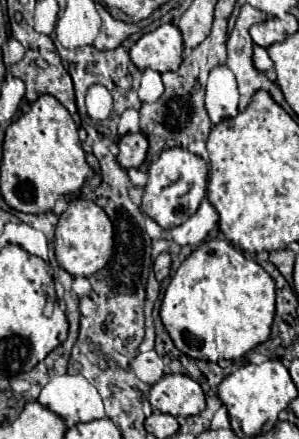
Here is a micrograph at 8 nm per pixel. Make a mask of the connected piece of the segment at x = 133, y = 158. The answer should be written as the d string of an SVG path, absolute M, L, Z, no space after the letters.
M137 132L137 134L125 134L119 140L119 154L117 162L121 168L139 168L147 156L147 138Z

